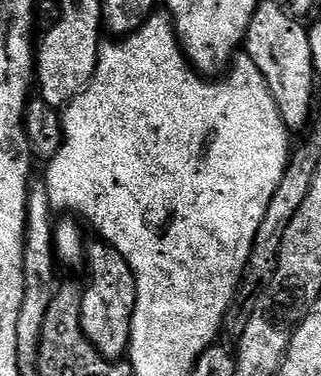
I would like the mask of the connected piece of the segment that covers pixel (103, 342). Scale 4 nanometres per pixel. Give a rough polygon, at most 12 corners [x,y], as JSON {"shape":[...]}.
{"shape":[[104,240],[87,246],[81,327],[104,358],[128,355],[137,277]]}

